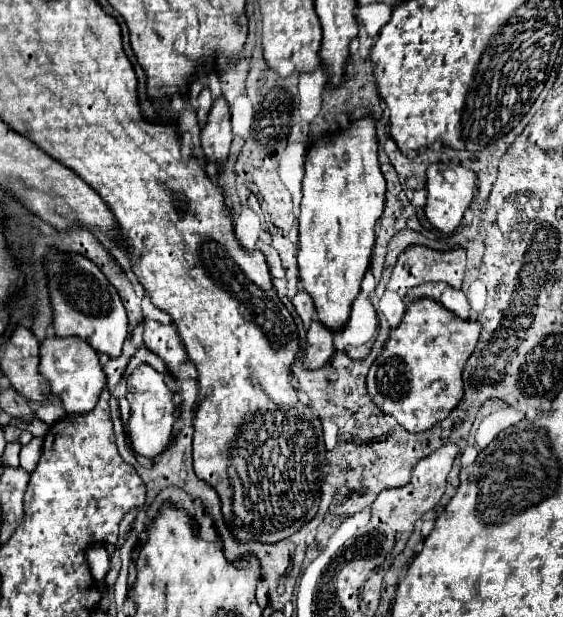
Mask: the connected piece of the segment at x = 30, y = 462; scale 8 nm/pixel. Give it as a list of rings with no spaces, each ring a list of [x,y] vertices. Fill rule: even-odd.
[[[33,437],[31,443],[21,449],[21,469],[29,471],[29,473],[31,473],[31,469],[35,469],[37,461],[39,461],[39,449],[41,449],[41,443],[43,443],[41,439],[43,437]]]

